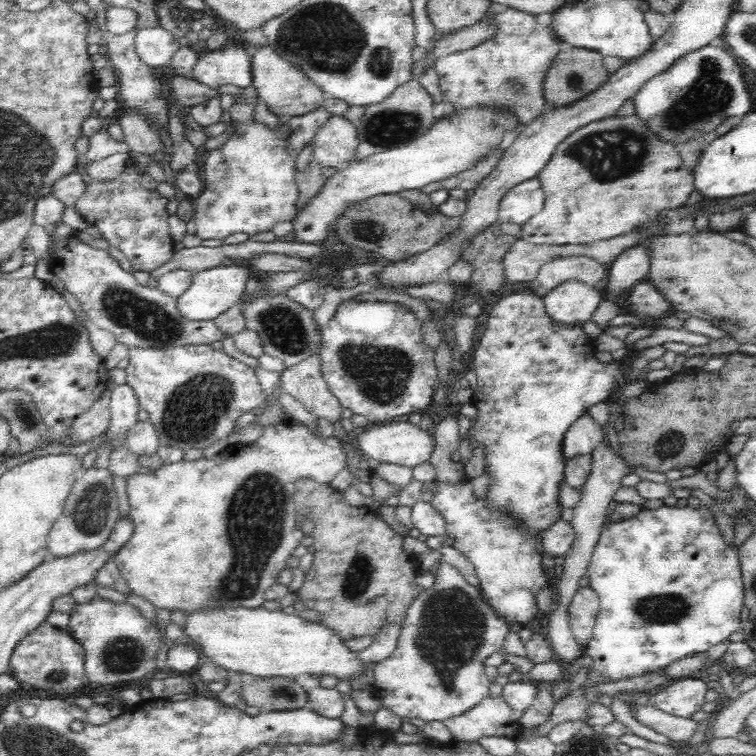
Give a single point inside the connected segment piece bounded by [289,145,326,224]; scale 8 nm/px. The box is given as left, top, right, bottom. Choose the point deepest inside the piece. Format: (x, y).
(309, 182)

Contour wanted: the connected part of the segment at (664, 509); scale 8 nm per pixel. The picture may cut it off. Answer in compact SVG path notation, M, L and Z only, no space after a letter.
M688 504L683 508L663 505L656 509L641 507L636 516L622 520L622 522L607 521L602 527L600 538L593 550L590 564L586 574L589 587L596 593L599 600L599 614L593 628L591 639L584 648L583 654L590 657L593 668L608 681L621 681L622 679L641 677L648 673L658 673L672 662L694 656L698 652L707 651L712 646L720 644L728 639L728 636L741 628L740 608L743 606L744 583L740 576L740 565L736 545L726 545L720 530L714 521L714 514L710 513L705 506L694 509Z

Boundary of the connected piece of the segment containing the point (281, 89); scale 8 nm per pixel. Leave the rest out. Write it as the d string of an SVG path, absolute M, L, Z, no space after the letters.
M251 46L253 88L257 97L278 116L292 118L302 116L322 107L325 95L298 67L276 54L268 46Z

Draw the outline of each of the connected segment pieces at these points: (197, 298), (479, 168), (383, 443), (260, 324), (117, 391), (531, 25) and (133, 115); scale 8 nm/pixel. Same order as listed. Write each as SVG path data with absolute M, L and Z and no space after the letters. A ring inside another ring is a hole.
M220 264L198 271L193 276L192 284L177 300L178 310L190 320L215 320L219 314L226 312L244 298L255 276L251 268L237 264Z
M500 147L494 149L485 159L482 159L474 168L470 170L445 178L444 180L433 182L428 186L418 188L422 194L430 195L436 190L452 190L452 188L462 188L462 190L474 190L486 178L490 171L496 166L498 158L500 158Z
M407 422L376 425L372 430L355 433L355 444L363 458L373 458L378 462L416 468L419 464L429 462L435 442L432 432Z
M286 294L262 295L246 299L242 302L242 312L247 328L260 335L265 354L283 361L284 369L280 376L315 352L319 342L319 332L312 319L312 311L290 300Z
M127 383L111 385L109 410L111 413L110 428L106 430L106 438L115 440L113 448L124 445L126 432L132 429L139 421L138 396Z
M508 9L496 16L495 24L496 34L486 42L436 59L442 99L452 102L455 108L487 104L496 110L513 110L519 122L527 125L547 106L542 97L541 83L558 47L534 15ZM514 80L517 80L517 85L512 87Z
M126 111L122 118L117 120L124 133L124 142L134 152L148 154L158 158L162 149L162 138L146 119L134 111Z

